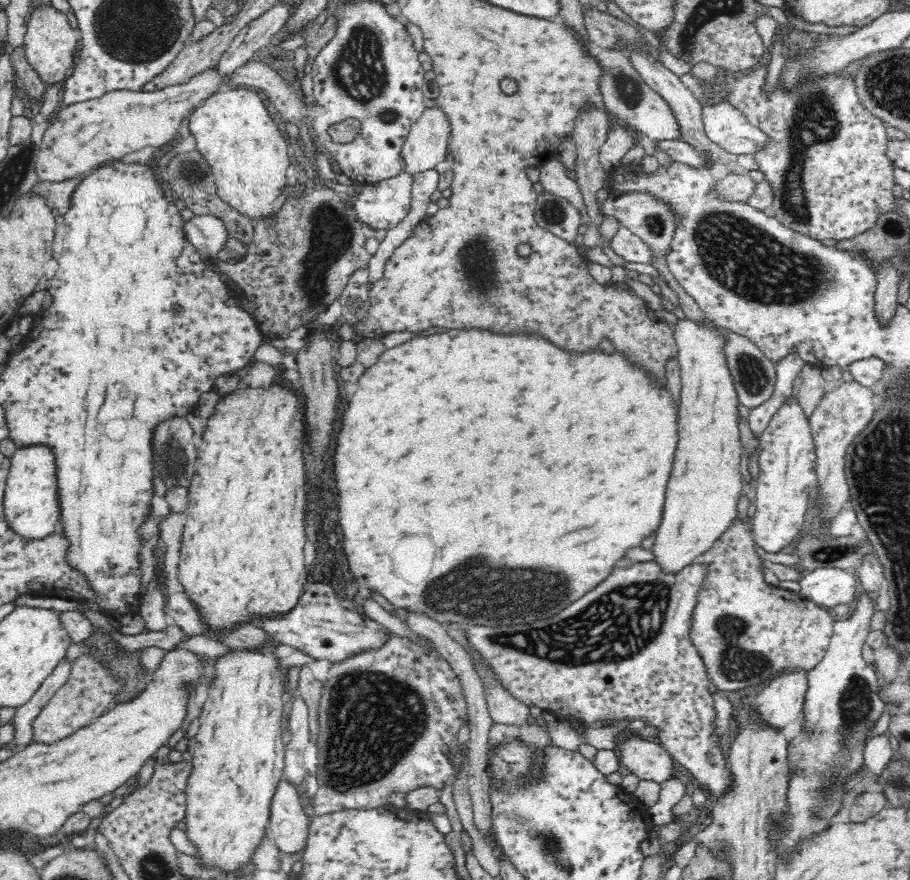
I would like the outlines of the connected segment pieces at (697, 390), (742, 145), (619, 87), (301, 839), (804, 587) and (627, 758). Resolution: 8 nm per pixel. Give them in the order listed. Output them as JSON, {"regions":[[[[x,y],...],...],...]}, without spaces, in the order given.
{"regions":[[[[688,317],[676,320],[676,324],[673,324],[671,328],[677,346],[677,360],[679,361],[681,378],[681,389],[678,398],[678,447],[676,448],[676,454],[674,456],[674,468],[672,468],[670,480],[668,480],[668,486],[666,488],[662,524],[656,532],[654,546],[651,548],[651,550],[654,551],[654,560],[664,568],[664,571],[677,571],[680,570],[680,568],[684,568],[684,566],[688,566],[688,564],[696,562],[702,554],[712,548],[716,540],[718,540],[728,528],[731,528],[732,524],[737,520],[736,508],[738,508],[738,500],[742,498],[742,486],[744,486],[744,480],[742,480],[742,456],[744,456],[744,448],[742,448],[742,440],[740,439],[740,415],[738,415],[740,404],[738,403],[739,398],[734,386],[734,379],[732,378],[732,373],[728,368],[727,362],[726,344],[728,344],[728,339],[726,339],[726,336],[729,332],[722,327],[718,327],[710,319],[704,319],[704,322],[697,322],[697,320],[690,320]]],[[[728,102],[718,103],[717,105],[704,105],[702,108],[702,121],[704,122],[704,131],[710,140],[720,146],[726,152],[736,154],[758,154],[766,150],[772,142],[762,129],[748,122],[748,119],[734,105]]],[[[604,49],[598,53],[596,59],[600,61],[600,65],[604,69],[600,91],[603,92],[607,112],[615,114],[619,118],[618,120],[623,121],[627,126],[656,141],[680,141],[682,129],[672,111],[672,105],[642,80],[622,50]]],[[[280,780],[270,802],[270,834],[283,855],[304,850],[309,834],[309,807],[295,784]]],[[[818,568],[798,580],[799,593],[821,607],[832,610],[837,604],[849,604],[856,594],[854,571],[841,568]]],[[[625,729],[616,734],[613,745],[619,764],[622,764],[628,772],[635,774],[640,780],[654,780],[660,785],[664,780],[672,778],[675,774],[676,768],[672,756],[656,739],[646,739],[641,733]]]]}

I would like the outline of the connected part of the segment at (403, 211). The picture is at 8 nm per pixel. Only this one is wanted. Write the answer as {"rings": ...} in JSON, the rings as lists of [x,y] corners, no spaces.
{"rings":[[[403,171],[398,176],[364,185],[351,201],[357,220],[374,230],[396,228],[408,214],[412,182],[413,176]]]}

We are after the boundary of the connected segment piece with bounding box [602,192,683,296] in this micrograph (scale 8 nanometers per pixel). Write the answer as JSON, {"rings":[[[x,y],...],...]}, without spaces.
{"rings":[[[610,192],[602,209],[604,209],[606,216],[617,218],[620,224],[630,229],[640,240],[644,241],[646,246],[649,246],[651,252],[649,258],[650,266],[660,274],[660,278],[664,280],[666,285],[677,296],[678,292],[683,289],[680,287],[680,283],[676,280],[676,277],[670,272],[666,258],[666,253],[669,251],[669,241],[671,241],[673,228],[675,227],[675,222],[673,222],[673,216],[671,216],[669,208],[663,202],[655,200],[655,198],[647,196],[647,194],[634,192],[634,194],[626,194],[626,196],[619,198],[617,194]]]}

